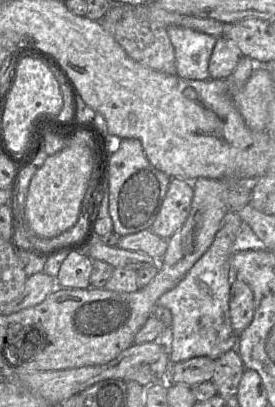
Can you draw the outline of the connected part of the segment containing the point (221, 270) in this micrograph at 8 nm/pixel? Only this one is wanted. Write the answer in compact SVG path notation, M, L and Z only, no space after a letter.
M228 211L207 252L176 287L158 299L157 305L169 309L172 314L171 364L200 356L215 360L225 352L237 349L238 335L232 328L229 308L230 288L237 278L230 259L242 224L237 211Z

